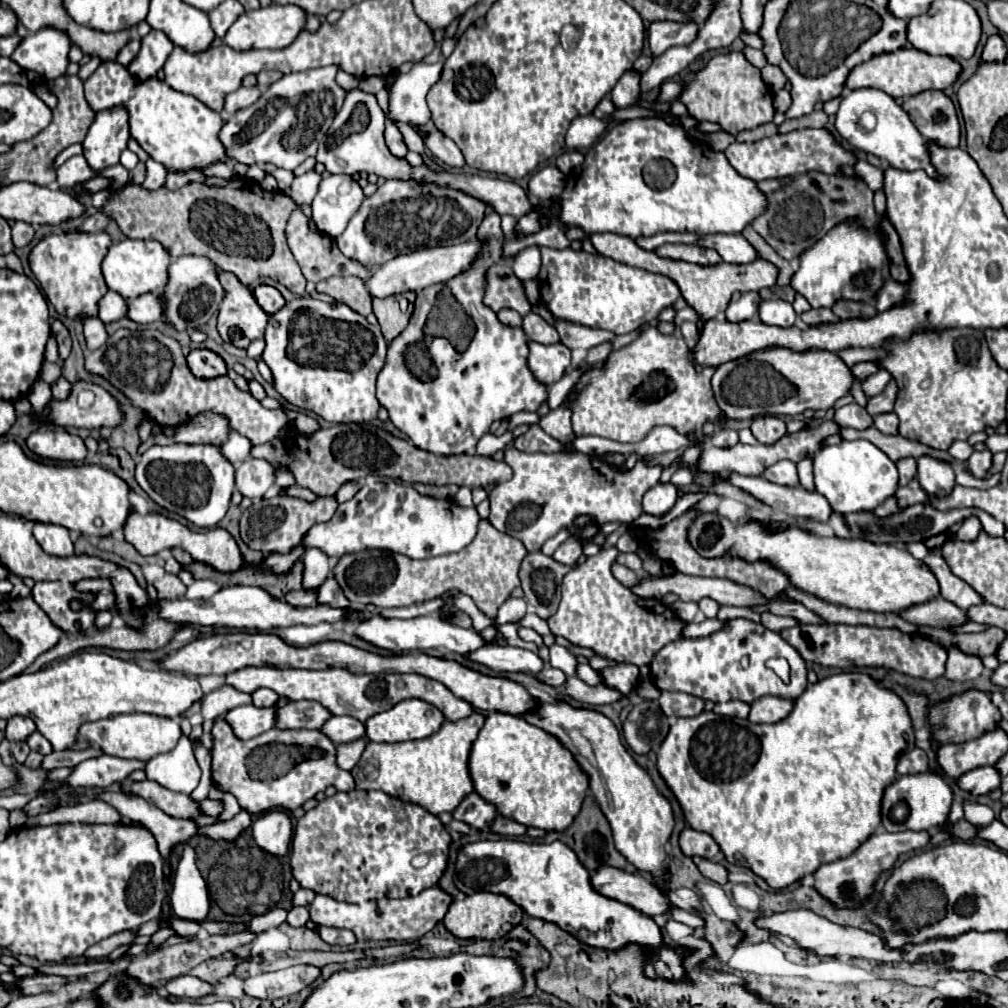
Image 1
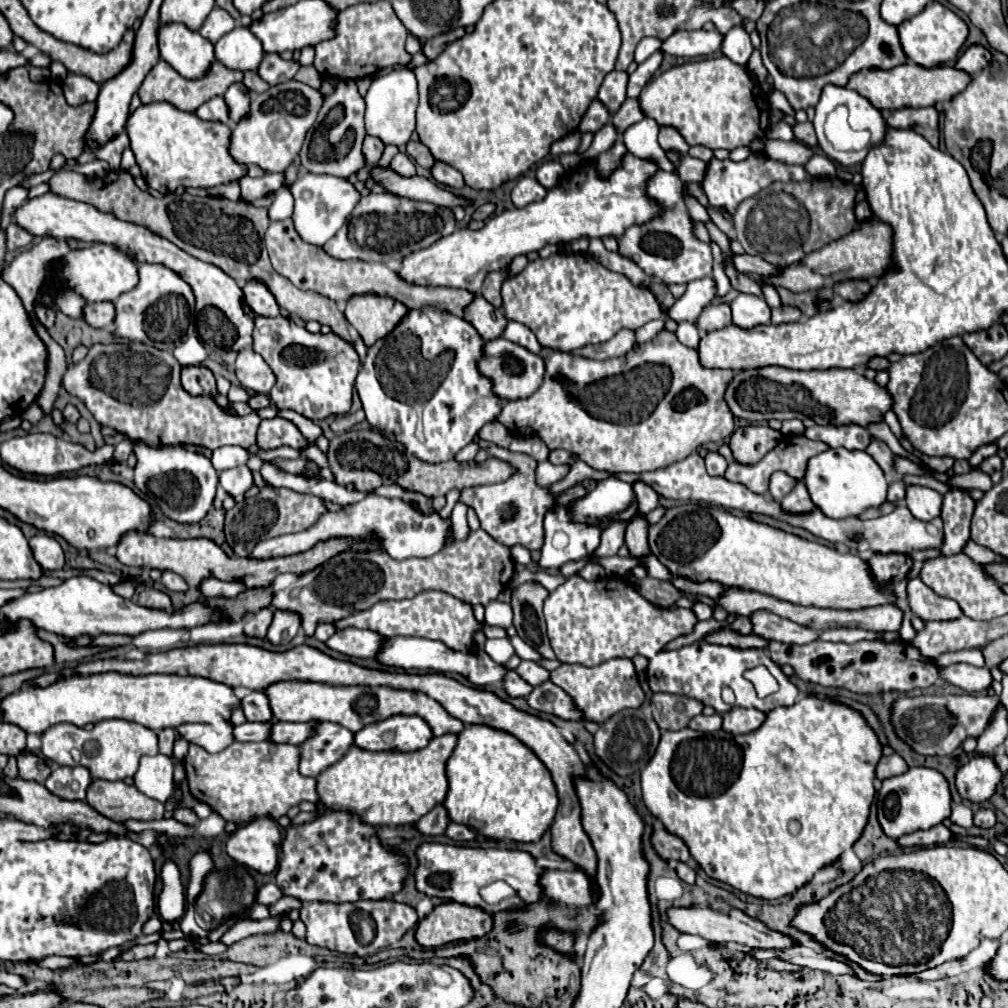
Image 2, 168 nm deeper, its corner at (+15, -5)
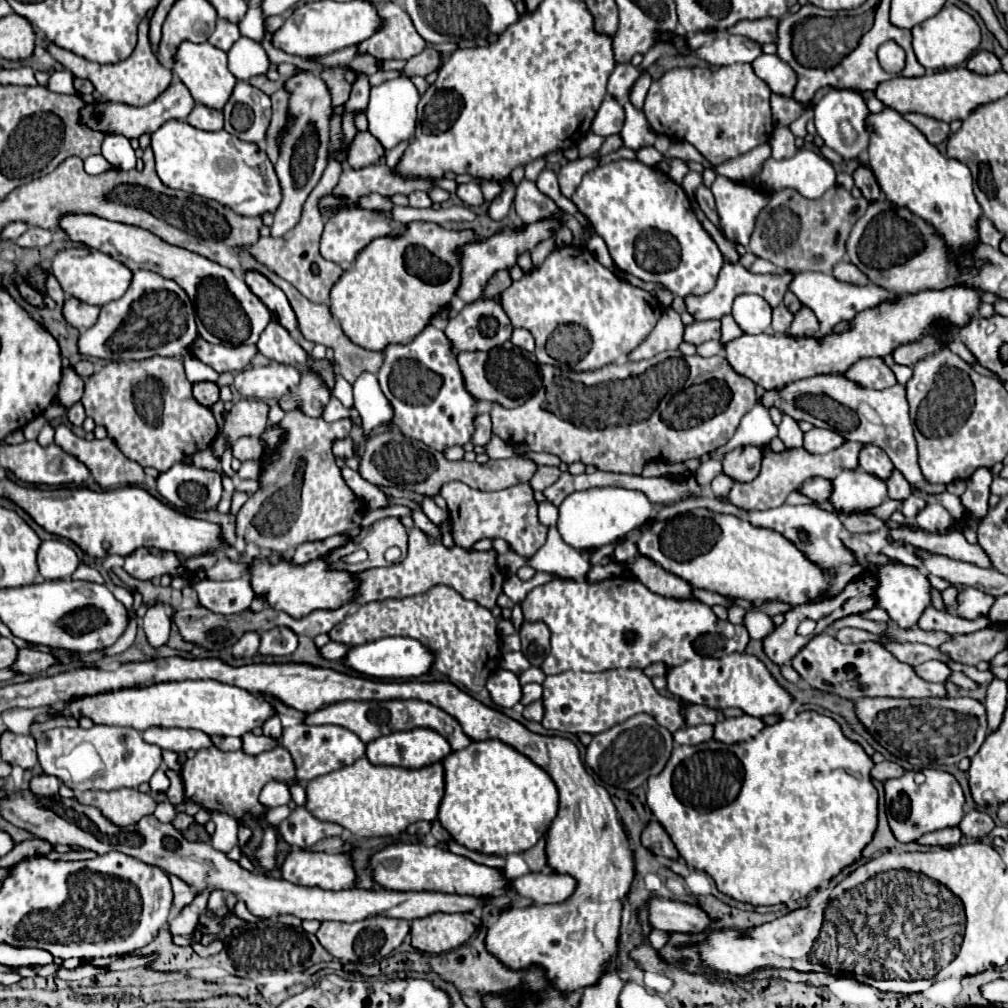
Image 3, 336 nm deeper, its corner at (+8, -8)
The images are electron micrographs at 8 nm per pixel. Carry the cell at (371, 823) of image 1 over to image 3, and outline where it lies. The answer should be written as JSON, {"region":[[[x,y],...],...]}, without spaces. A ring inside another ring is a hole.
{"region":[[[293,849],[281,865],[283,879],[303,887],[343,891],[357,887],[353,859],[347,853]]]}

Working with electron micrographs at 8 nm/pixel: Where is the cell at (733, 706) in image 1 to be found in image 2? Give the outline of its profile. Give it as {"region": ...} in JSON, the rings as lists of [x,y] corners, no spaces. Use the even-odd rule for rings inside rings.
{"region":[[[700,714],[700,716],[692,718],[688,726],[694,730],[700,730],[700,732],[714,732],[714,730],[720,730],[722,716],[720,714],[712,714],[712,716]]]}

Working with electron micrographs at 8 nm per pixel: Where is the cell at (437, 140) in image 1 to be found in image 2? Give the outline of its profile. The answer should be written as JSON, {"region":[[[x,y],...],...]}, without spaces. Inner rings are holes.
{"region":[[[436,162],[434,168],[432,168],[432,176],[438,184],[446,186],[446,188],[452,188],[452,190],[458,190],[464,186],[464,178],[460,172],[456,172],[452,166],[444,164],[444,162]]]}

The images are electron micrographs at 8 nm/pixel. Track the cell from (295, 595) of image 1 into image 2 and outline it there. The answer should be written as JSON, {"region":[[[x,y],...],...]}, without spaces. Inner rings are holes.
{"region":[[[262,608],[250,620],[246,620],[244,634],[250,636],[250,638],[264,638],[270,622],[272,622],[272,610],[270,608]]]}

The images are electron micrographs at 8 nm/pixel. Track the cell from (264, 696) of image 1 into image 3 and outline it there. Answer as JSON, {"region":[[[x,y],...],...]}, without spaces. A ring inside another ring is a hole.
{"region":[[[271,715],[271,719],[267,719],[261,729],[263,729],[265,735],[271,735],[271,737],[279,739],[281,737],[281,721],[279,721],[279,715]]]}

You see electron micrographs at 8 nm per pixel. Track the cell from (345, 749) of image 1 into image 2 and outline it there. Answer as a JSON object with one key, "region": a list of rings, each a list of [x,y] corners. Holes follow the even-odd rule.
{"region":[[[316,722],[314,728],[316,728],[316,734],[312,734],[310,738],[306,738],[300,744],[300,768],[298,768],[302,776],[312,776],[312,778],[316,778],[322,770],[326,770],[328,766],[338,762],[350,750],[350,746],[354,744],[354,734],[340,724]]]}

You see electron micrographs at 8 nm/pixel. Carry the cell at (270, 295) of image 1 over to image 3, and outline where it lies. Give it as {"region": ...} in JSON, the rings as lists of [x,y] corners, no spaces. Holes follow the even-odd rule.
{"region":[[[247,271],[245,275],[245,283],[249,285],[249,289],[265,303],[265,307],[275,315],[275,319],[289,331],[293,331],[297,327],[297,319],[295,313],[285,297],[285,293],[273,285],[267,277],[263,277],[257,271]]]}

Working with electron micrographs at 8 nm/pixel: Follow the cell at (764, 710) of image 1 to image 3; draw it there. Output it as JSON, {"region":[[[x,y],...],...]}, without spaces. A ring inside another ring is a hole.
{"region":[[[741,715],[741,717],[731,717],[715,723],[715,739],[723,743],[737,743],[737,741],[747,741],[755,737],[761,729],[765,727],[765,721],[759,717],[751,715]]]}

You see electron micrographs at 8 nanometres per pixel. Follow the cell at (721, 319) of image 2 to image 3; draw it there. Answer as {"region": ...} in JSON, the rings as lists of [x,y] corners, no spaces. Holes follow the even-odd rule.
{"region":[[[709,319],[709,321],[695,321],[685,327],[685,341],[693,345],[701,345],[703,341],[717,339],[719,341],[719,321]]]}

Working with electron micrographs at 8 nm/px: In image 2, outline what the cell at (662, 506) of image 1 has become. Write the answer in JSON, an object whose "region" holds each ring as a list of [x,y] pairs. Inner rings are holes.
{"region":[[[634,516],[632,522],[626,528],[626,546],[630,552],[630,558],[642,560],[650,554],[648,542],[646,542],[646,518],[644,516]]]}

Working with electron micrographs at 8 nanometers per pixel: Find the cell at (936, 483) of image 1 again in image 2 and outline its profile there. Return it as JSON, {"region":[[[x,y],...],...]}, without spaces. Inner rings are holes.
{"region":[[[908,486],[906,488],[906,506],[914,518],[918,518],[922,522],[930,522],[936,516],[940,516],[942,496],[930,488]]]}

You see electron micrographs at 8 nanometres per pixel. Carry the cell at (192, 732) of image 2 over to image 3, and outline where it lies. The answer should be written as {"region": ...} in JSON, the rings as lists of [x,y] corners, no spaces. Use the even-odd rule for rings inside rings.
{"region":[[[151,727],[143,731],[143,739],[147,743],[159,745],[161,749],[169,749],[175,753],[185,753],[189,749],[209,749],[213,747],[211,737],[203,731],[195,729],[163,729],[163,727]]]}

